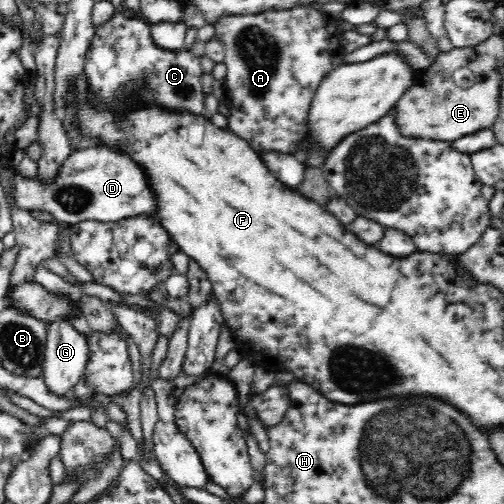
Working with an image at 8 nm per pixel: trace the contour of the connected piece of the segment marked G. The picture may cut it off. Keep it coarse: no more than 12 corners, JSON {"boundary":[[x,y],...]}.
{"boundary":[[48,325],[42,375],[62,396],[85,374],[86,333]]}

